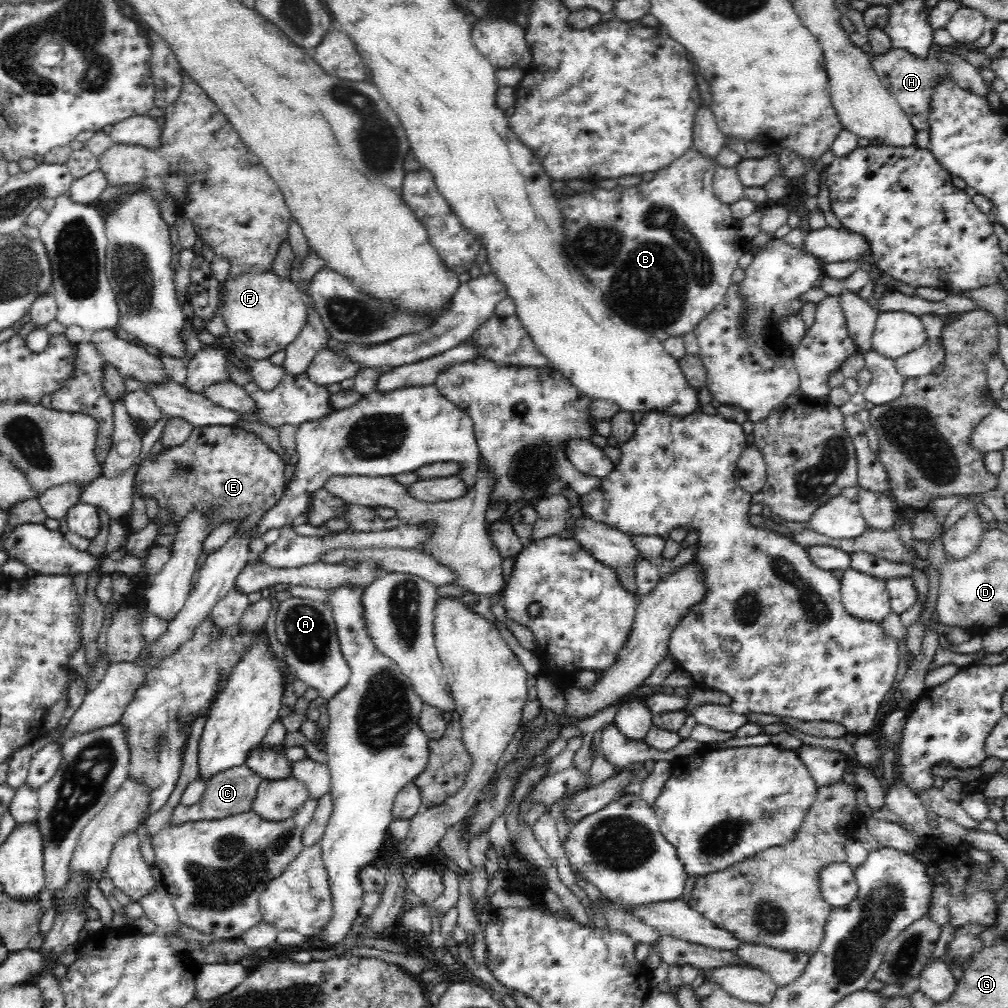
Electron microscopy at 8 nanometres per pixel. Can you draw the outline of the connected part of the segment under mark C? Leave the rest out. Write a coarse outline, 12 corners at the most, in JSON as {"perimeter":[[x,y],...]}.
{"perimeter":[[245,764],[205,780],[204,796],[179,803],[171,823],[248,812],[262,779]]}

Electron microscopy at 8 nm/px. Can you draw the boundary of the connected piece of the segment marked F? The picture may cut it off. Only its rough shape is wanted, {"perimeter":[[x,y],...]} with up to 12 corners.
{"perimeter":[[248,273],[223,292],[244,358],[284,351],[306,324],[290,278]]}

